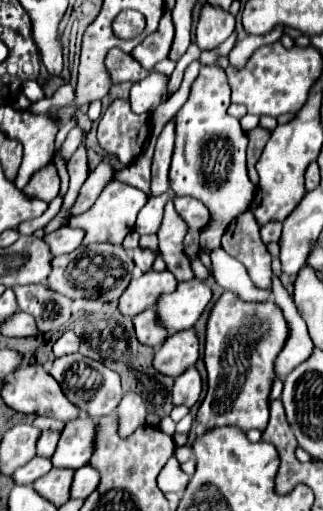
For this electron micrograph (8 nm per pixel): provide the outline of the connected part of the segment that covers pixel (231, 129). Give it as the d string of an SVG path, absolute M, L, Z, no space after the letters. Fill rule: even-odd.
M202 66L198 78L190 86L186 104L178 110L176 122L176 146L170 166L170 188L176 196L192 196L210 210L210 220L200 234L204 250L220 246L220 238L226 232L232 218L248 210L256 186L248 178L246 170L246 146L248 138L240 128L240 122L228 114L230 86L226 72L218 66Z

